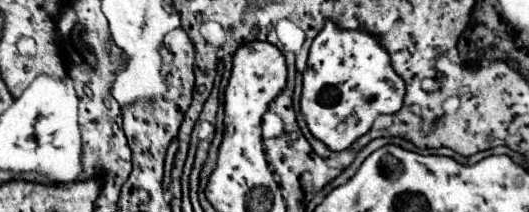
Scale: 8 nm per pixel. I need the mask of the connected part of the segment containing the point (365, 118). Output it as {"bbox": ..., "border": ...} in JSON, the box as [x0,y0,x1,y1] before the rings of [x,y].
{"bbox":[301,20,405,150],"border":[[[327,20],[323,30],[311,44],[307,70],[303,72],[303,94],[301,94],[301,112],[305,114],[307,126],[315,138],[325,142],[331,150],[349,148],[359,136],[371,130],[373,120],[379,114],[395,114],[403,106],[405,82],[393,70],[389,52],[381,46],[381,36],[367,30],[345,30],[335,22]]]}

